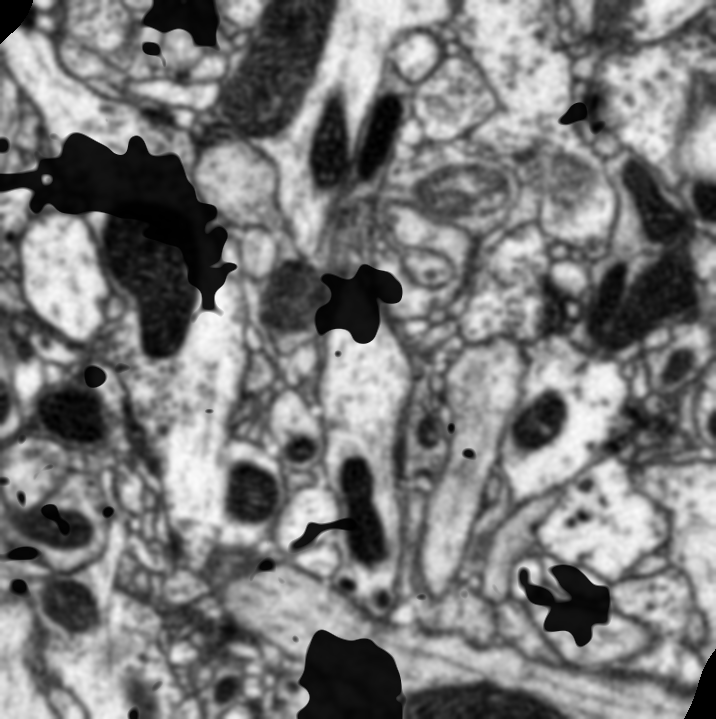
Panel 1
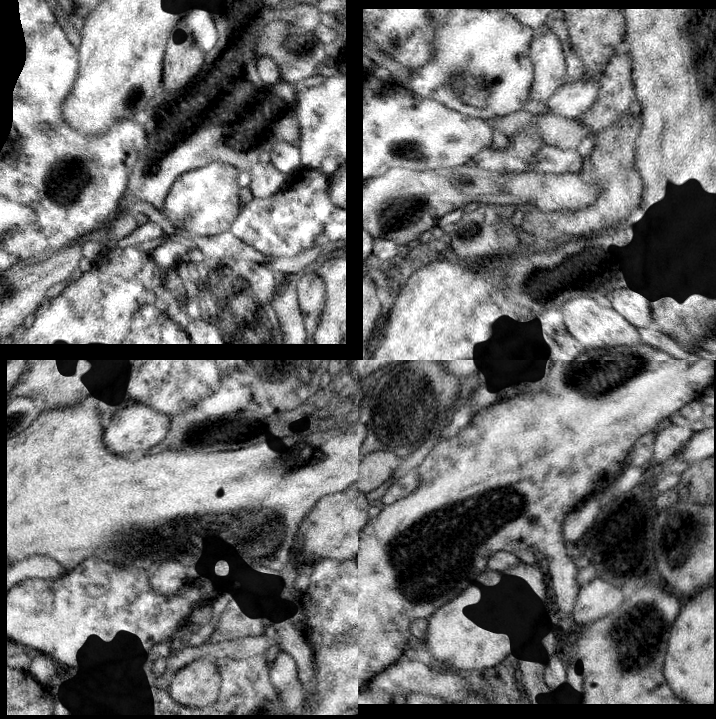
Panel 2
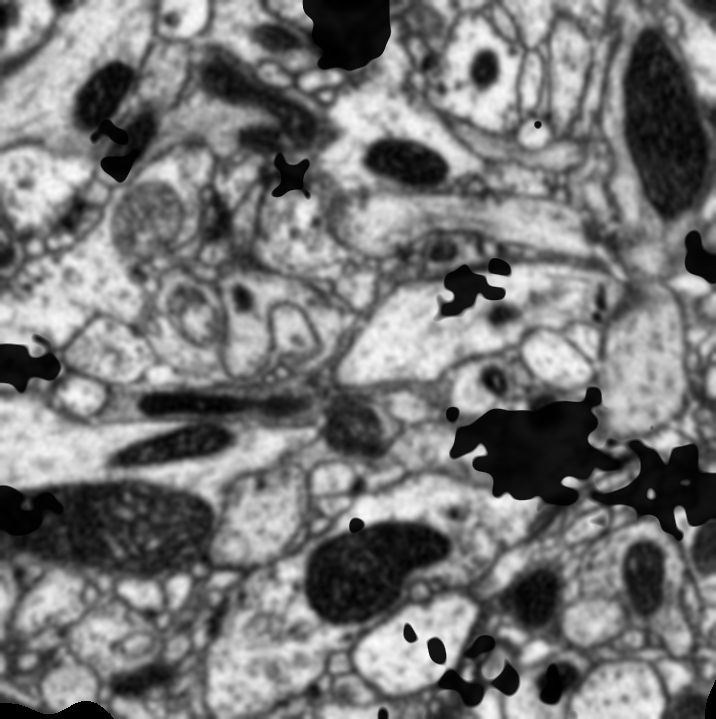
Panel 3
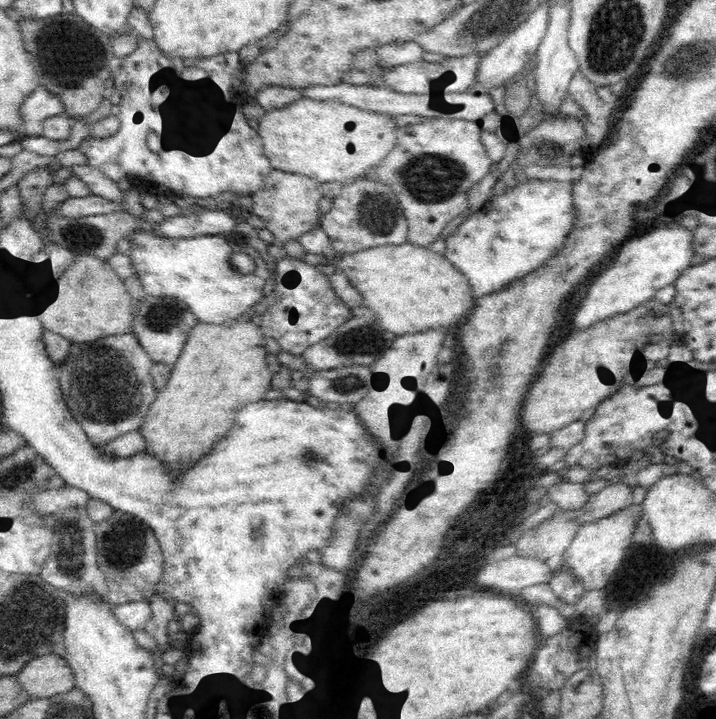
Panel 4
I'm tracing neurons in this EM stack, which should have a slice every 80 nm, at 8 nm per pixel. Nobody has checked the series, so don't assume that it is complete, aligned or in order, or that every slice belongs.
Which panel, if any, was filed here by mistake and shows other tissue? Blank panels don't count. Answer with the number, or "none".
4

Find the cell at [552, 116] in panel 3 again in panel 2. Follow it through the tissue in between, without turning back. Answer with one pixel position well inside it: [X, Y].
[594, 19]

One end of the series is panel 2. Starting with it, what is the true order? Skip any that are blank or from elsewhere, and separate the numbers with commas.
2, 1, 3

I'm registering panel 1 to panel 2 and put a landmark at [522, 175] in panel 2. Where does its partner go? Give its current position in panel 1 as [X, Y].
[468, 511]

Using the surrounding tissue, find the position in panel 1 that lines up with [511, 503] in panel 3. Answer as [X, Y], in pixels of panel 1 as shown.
[178, 426]

